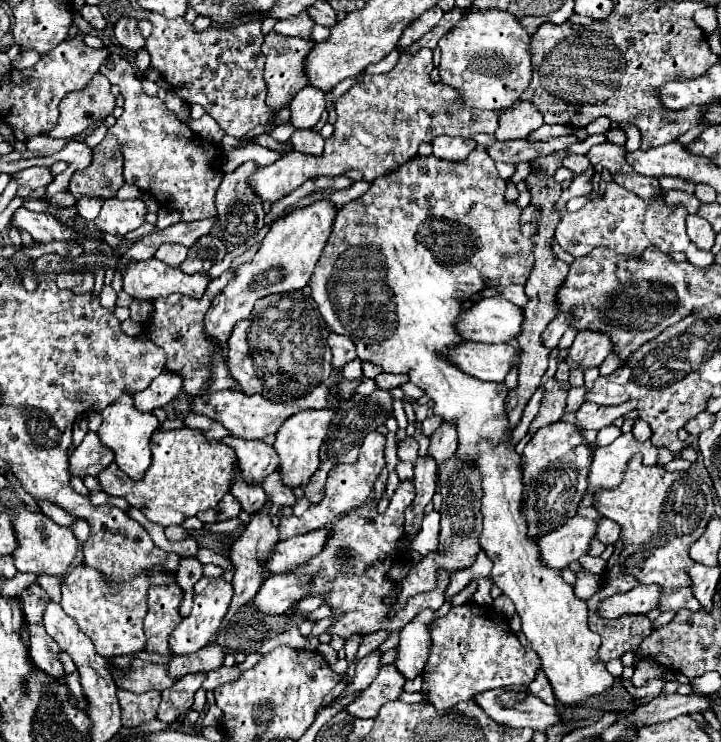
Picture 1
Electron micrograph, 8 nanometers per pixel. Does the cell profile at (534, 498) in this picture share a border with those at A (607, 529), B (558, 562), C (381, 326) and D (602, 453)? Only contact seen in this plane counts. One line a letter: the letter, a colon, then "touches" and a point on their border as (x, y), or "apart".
A: apart
B: touches (559, 527)
C: touches (521, 500)
D: touches (589, 471)

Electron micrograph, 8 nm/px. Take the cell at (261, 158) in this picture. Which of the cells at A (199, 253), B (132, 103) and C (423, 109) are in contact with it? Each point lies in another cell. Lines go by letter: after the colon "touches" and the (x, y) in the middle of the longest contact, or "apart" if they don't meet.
A: apart
B: touches (223, 163)
C: touches (271, 163)

